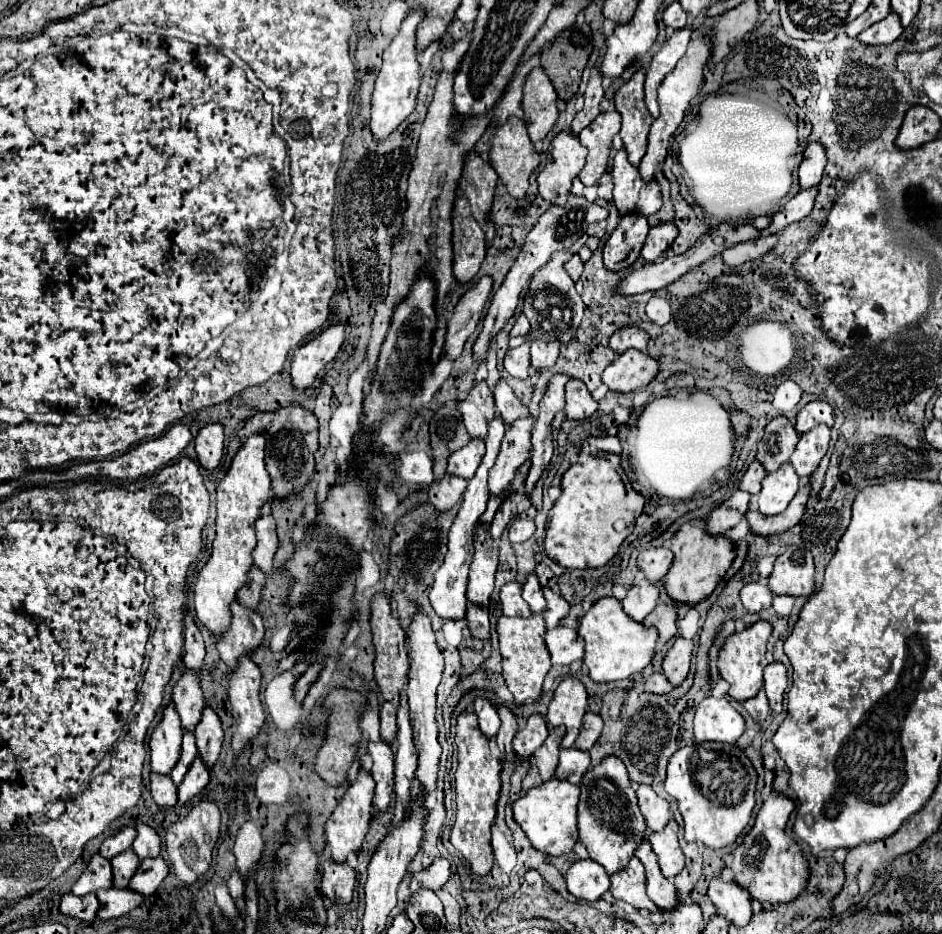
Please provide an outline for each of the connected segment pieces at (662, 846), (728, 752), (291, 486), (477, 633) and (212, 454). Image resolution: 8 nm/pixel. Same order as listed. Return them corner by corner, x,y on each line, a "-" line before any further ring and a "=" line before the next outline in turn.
671,819
661,833
649,835
649,843
653,845
653,851
659,859
661,873
667,879
677,877
683,871
683,865
685,865
685,855
679,847
677,835
679,835
679,825
675,823
675,819
=
703,743
703,745
689,745
679,749
667,765
667,779
665,791
677,801
679,811
685,821
685,841
687,843
703,843
711,849
725,849
731,847
745,831
753,825
753,807
755,807
755,785
757,773
749,761
749,757
739,751
735,745
723,743
=
289,405
277,411
269,411
269,413
257,411
251,419
245,421
245,427
239,431
239,437
245,439
253,433
267,435
265,463
273,481
275,497
285,497
291,491
295,491
299,485
309,483
309,479
313,477
313,467
315,467
315,451
319,449
317,417
311,411
303,409
301,405
=
469,603
469,609
467,609
467,627
471,631
471,635
475,639
481,639
481,641
489,641
491,635
489,635
489,611
479,607
479,605
471,605
=
219,423
205,425
195,437
195,451
205,469
215,469
223,457
223,427

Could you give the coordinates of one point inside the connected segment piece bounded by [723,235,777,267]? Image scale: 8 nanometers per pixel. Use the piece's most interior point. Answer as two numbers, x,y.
737,255

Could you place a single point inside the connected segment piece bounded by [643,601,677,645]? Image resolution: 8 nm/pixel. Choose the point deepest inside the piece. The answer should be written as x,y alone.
664,619

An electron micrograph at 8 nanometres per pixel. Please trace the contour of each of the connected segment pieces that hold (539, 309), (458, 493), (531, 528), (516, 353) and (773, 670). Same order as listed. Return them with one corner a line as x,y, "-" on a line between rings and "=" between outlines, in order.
557,251
555,257
543,269
539,269
531,279
531,285
529,285
529,291
525,293
525,303
523,303
523,315
531,323
531,333
527,335
527,343
559,341
561,345
567,345
567,341
571,341
579,329
585,305
575,291
575,283
563,269
563,263
569,257
571,257
569,251
=
445,475
441,481
433,483
429,489
429,501
439,509
439,513
445,513
447,509
453,509
467,489
467,481
461,477
=
515,519
509,525
509,539
511,543
525,543
533,537
535,533
535,523
527,521
527,519
=
527,343
507,351
505,371
511,377
517,377
517,379
527,379
529,377
529,345
=
773,661
771,665
765,667
765,693
769,697
769,705
771,705
773,715
781,713
785,689
787,689
787,669
783,663

